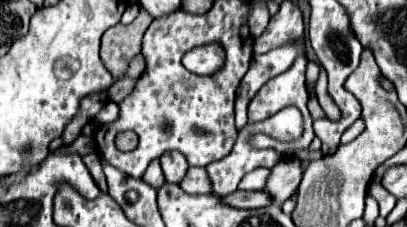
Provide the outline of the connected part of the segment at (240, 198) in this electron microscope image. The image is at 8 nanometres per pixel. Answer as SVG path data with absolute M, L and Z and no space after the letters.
M234 191L222 197L222 203L226 203L228 207L238 207L238 209L258 209L258 207L270 205L272 199L266 191Z

